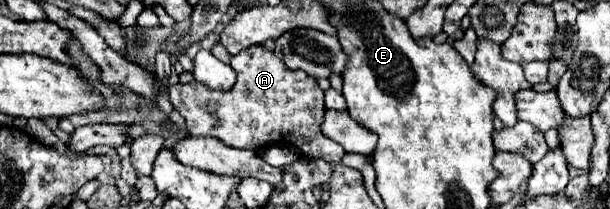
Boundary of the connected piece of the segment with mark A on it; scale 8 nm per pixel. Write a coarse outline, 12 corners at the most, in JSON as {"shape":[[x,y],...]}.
{"shape":[[266,46],[228,92],[170,86],[192,136],[340,162],[324,92]]}

